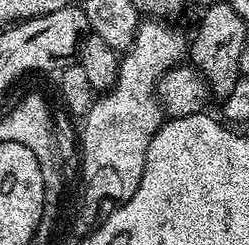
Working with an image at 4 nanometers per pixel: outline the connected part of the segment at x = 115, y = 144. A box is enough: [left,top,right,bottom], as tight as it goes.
[77,17,190,229]

